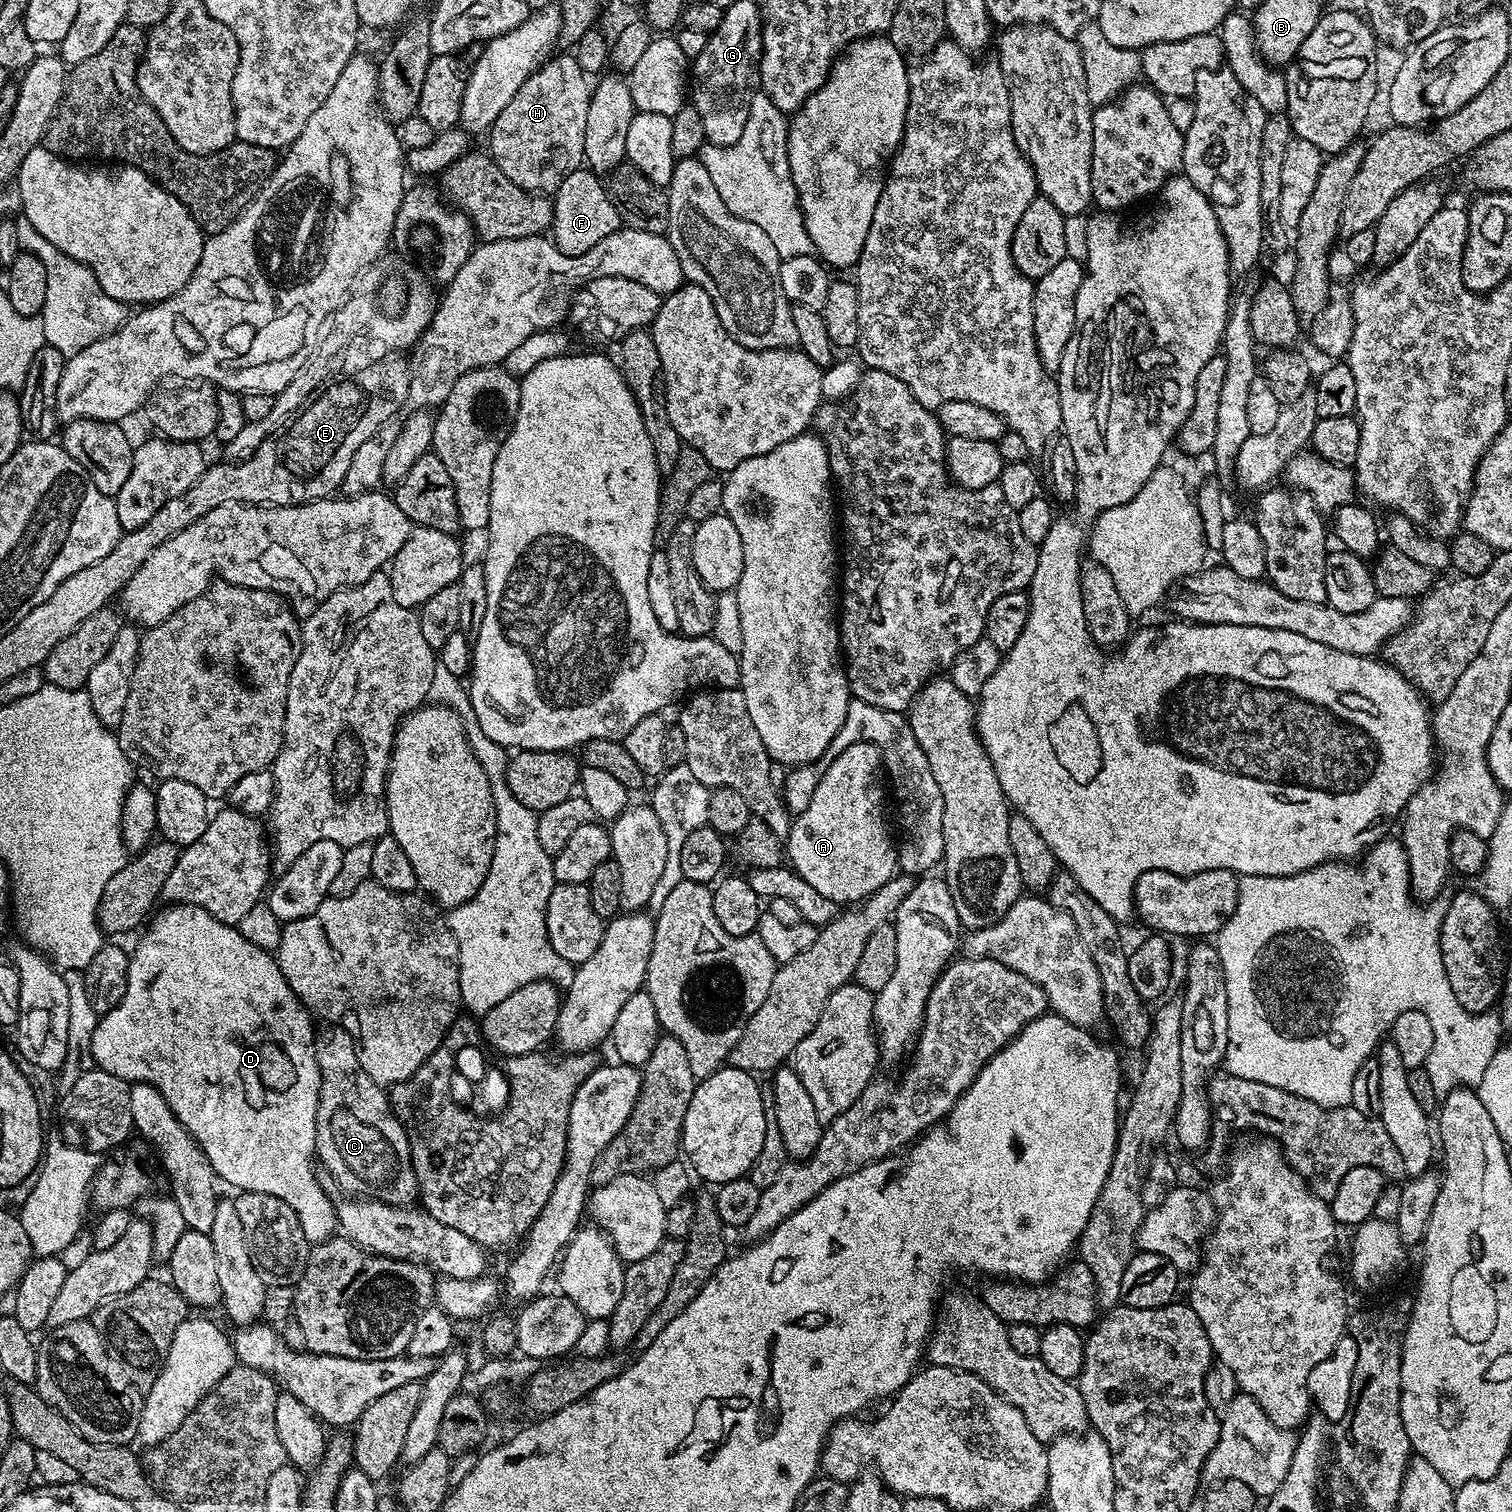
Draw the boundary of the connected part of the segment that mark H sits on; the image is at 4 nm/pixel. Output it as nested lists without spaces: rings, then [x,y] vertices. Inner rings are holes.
[[[553,55],[525,81],[488,130],[488,152],[516,186],[538,195],[553,195],[566,174],[584,161],[591,83],[575,55]]]

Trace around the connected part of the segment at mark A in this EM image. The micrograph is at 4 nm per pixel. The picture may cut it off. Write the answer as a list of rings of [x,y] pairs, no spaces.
[[[860,740],[854,746],[846,746],[846,750],[842,750],[842,754],[838,754],[830,762],[830,766],[822,774],[822,778],[818,782],[818,786],[814,786],[814,794],[810,798],[810,806],[806,806],[804,812],[799,813],[791,821],[791,828],[786,839],[786,856],[790,859],[791,867],[796,869],[796,873],[802,878],[806,878],[806,882],[810,882],[810,886],[814,886],[814,890],[818,890],[818,894],[822,894],[826,898],[830,898],[838,906],[848,906],[853,902],[863,901],[872,895],[873,892],[879,890],[887,880],[892,879],[898,872],[898,848],[894,843],[894,836],[888,833],[888,820],[884,817],[884,792],[886,796],[886,788],[880,785],[880,776],[882,780],[882,761],[880,759],[880,751],[878,746],[874,746],[870,742]]]

